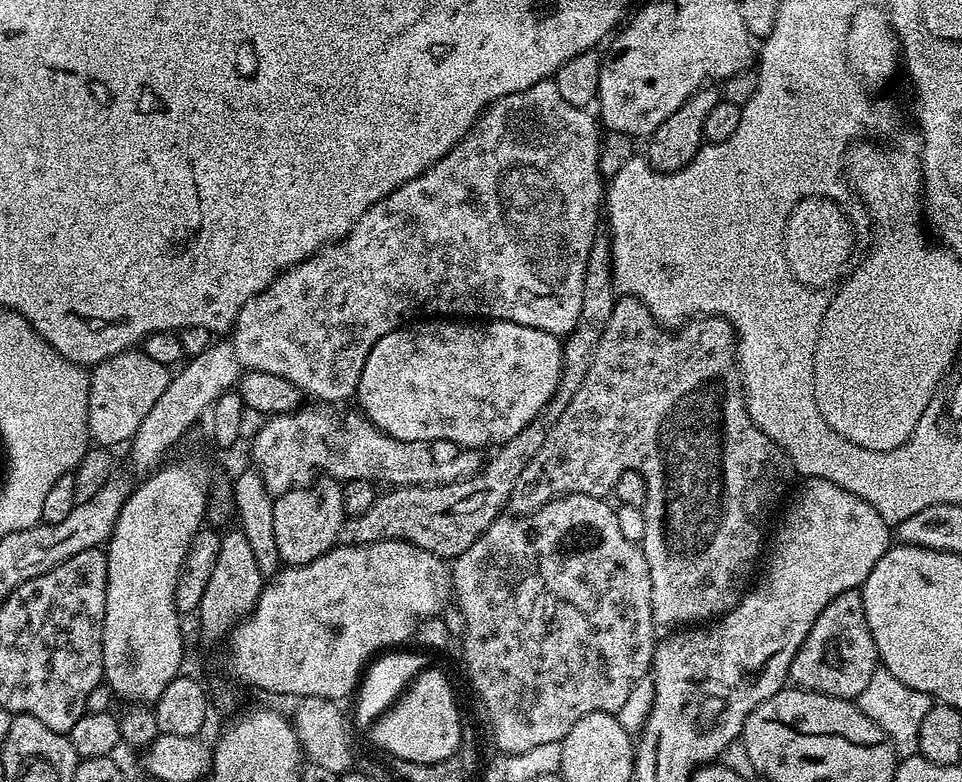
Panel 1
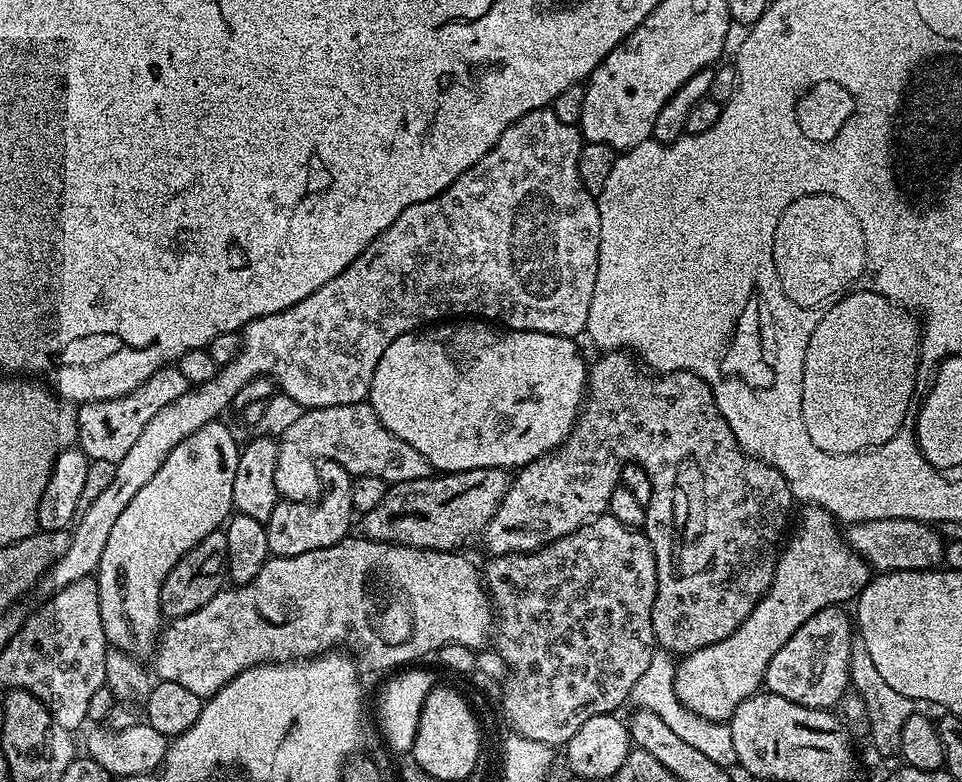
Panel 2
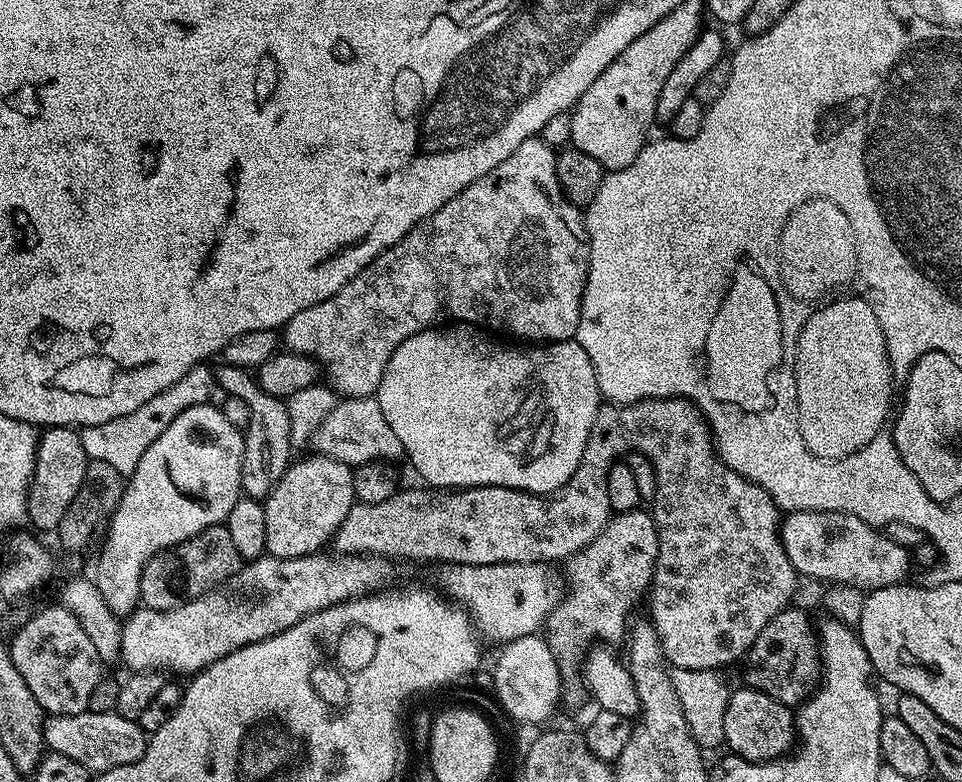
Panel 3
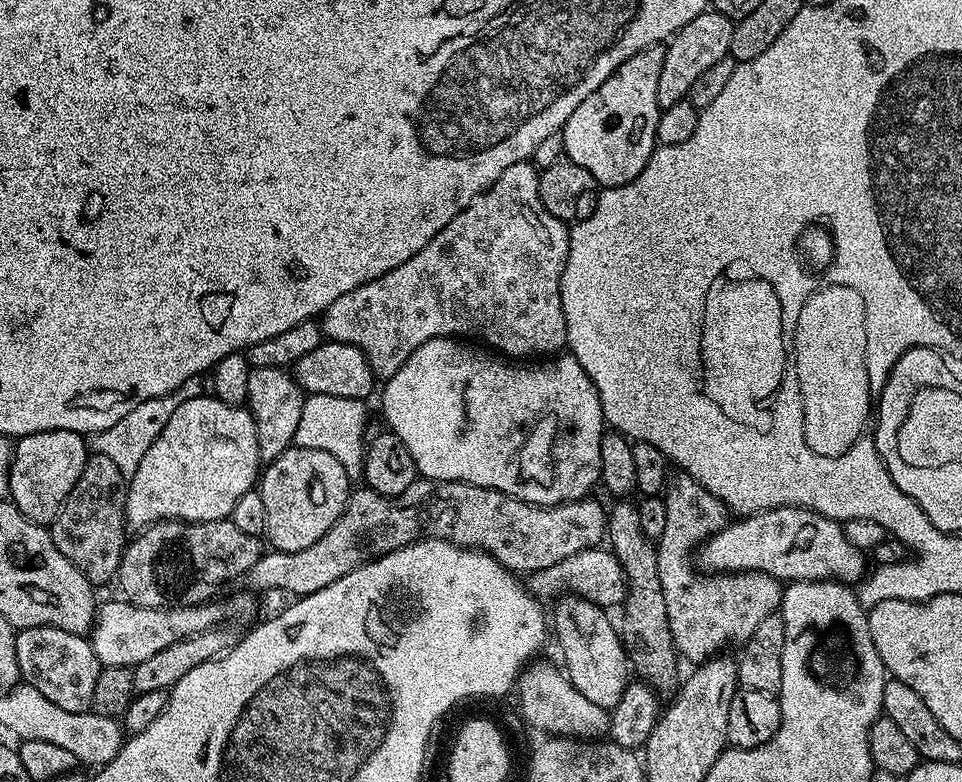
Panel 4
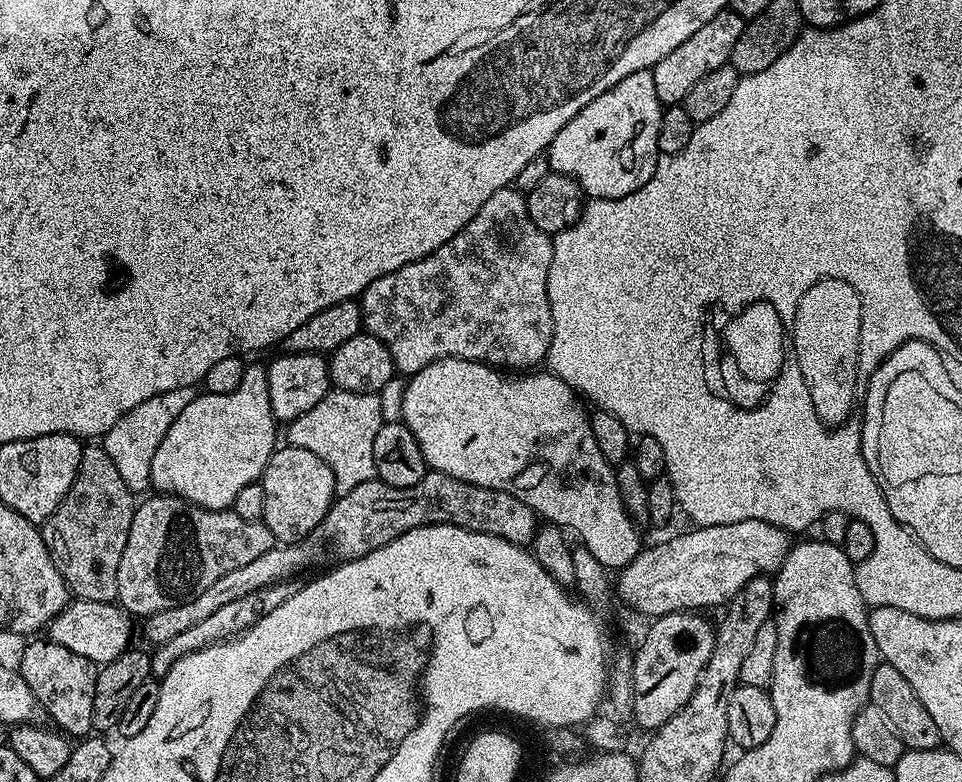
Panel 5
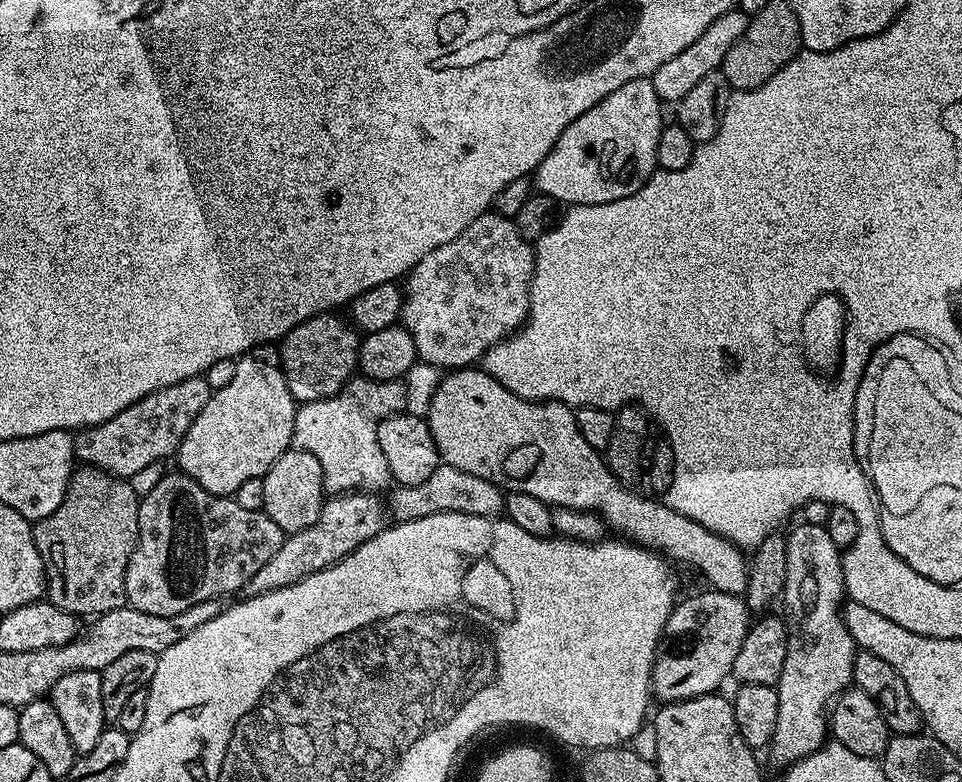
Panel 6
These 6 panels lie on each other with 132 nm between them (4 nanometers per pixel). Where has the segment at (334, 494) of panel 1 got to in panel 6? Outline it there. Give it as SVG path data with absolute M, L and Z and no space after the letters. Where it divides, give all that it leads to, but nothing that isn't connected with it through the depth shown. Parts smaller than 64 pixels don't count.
M291 447L281 454L274 466L270 466L262 479L266 486L266 502L262 510L270 519L278 522L285 534L306 530L306 526L314 526L326 499L322 466L318 466L318 458L314 458L314 454L306 454Z

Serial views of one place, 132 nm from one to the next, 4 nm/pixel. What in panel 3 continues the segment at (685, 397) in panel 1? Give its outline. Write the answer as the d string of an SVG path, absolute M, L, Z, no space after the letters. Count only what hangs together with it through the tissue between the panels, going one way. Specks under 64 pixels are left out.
M640 398L636 403L627 406L604 406L596 413L594 426L590 430L590 438L586 442L586 450L582 450L582 462L578 462L578 470L568 481L559 493L553 495L551 499L547 496L536 496L532 492L523 492L517 488L503 488L502 486L486 486L485 488L466 488L463 490L433 490L428 486L420 488L408 488L396 492L386 502L374 502L373 504L355 503L352 505L350 514L338 526L334 537L335 551L346 556L382 556L389 561L396 560L440 560L441 565L446 564L505 564L506 562L522 562L523 564L546 564L551 565L552 560L567 561L569 556L575 552L581 552L586 545L594 542L594 538L606 523L606 501L604 491L606 490L606 474L610 466L617 463L621 458L630 452L641 452L650 458L654 466L654 474L658 478L658 490L656 497L650 502L652 521L656 524L658 534L658 558L656 559L656 572L652 575L652 586L648 590L646 605L652 613L650 619L654 627L658 630L658 638L662 642L664 657L673 669L682 670L724 670L727 664L732 664L736 659L747 657L750 646L758 634L762 634L762 626L770 622L781 612L783 608L789 607L793 603L792 595L796 592L796 580L798 573L796 568L786 558L786 550L780 541L780 526L782 523L782 509L770 498L762 486L750 482L742 474L730 470L725 466L724 461L716 454L716 446L712 438L712 429L708 427L708 422L701 414L700 409L690 400L683 398L673 398L671 400L661 400L659 398Z

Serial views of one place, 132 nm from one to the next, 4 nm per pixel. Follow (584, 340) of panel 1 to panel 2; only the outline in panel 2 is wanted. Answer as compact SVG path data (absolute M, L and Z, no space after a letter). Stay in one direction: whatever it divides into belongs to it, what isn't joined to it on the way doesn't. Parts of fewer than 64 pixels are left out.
M483 468L482 470L466 470L465 472L445 472L443 474L430 475L426 478L418 478L414 482L394 484L386 490L382 502L378 502L378 506L374 506L374 510L365 512L359 517L358 524L364 527L363 535L370 540L376 540L379 536L385 536L386 544L401 544L407 548L429 548L430 550L438 550L439 552L455 552L463 549L463 544L470 543L475 536L477 539L483 533L484 527L490 522L490 518L494 518L494 514L498 510L502 498L506 498L506 490L510 485L512 485L512 476L509 469L506 468Z

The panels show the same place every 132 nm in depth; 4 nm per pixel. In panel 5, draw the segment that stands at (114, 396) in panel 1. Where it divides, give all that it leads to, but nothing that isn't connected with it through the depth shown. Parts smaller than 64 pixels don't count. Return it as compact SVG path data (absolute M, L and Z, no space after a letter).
M179 387L177 390L170 390L164 394L154 395L148 398L133 410L128 411L106 432L102 438L102 446L110 458L113 459L114 466L118 469L118 474L122 475L122 480L133 494L142 494L151 487L152 474L150 467L153 462L154 453L158 448L162 438L173 425L178 414L190 406L198 394L197 387Z

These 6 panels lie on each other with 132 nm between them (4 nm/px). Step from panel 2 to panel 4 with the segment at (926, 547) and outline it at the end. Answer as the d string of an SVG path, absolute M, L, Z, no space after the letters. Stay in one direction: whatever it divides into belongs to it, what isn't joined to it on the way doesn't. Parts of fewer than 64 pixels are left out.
M765 508L751 516L733 519L723 530L705 540L698 549L698 564L708 574L765 572L781 582L838 580L852 586L866 575L864 556L856 548L859 547L844 536L844 525L839 520L831 520L809 508Z

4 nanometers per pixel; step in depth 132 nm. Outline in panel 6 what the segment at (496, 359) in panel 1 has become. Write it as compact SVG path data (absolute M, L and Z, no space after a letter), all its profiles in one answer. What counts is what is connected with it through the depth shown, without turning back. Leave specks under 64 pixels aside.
M476 366L449 371L431 395L426 419L443 463L458 466L458 470L466 470L466 474L478 474L478 478L494 482L501 490L530 494L553 509L572 508L574 511L595 513L611 531L612 528L616 531L613 533L617 537L658 552L669 561L682 560L686 564L693 564L712 583L709 585L715 591L735 596L743 593L748 581L748 570L742 549L725 536L706 530L706 526L694 522L694 518L678 514L667 502L660 501L659 504L656 500L643 500L638 493L631 492L632 488L617 480L609 470L605 457L598 449L582 438L576 413L569 405L560 404L557 400L522 398L506 390L502 382Z

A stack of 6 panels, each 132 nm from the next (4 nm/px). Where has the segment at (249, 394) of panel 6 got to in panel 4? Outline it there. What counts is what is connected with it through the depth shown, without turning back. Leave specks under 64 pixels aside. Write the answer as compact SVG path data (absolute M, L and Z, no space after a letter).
M211 394L191 398L171 415L158 438L146 450L138 470L127 481L127 527L143 530L160 520L222 520L231 517L234 502L257 487L261 472L256 423L247 407L235 408Z

